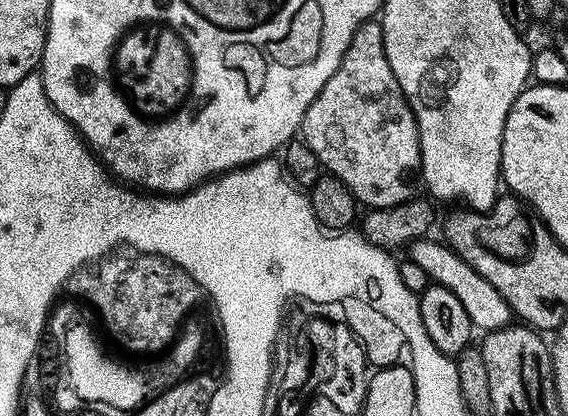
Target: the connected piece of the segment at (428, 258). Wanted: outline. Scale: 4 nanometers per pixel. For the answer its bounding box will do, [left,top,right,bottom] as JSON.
[408,239,512,330]

